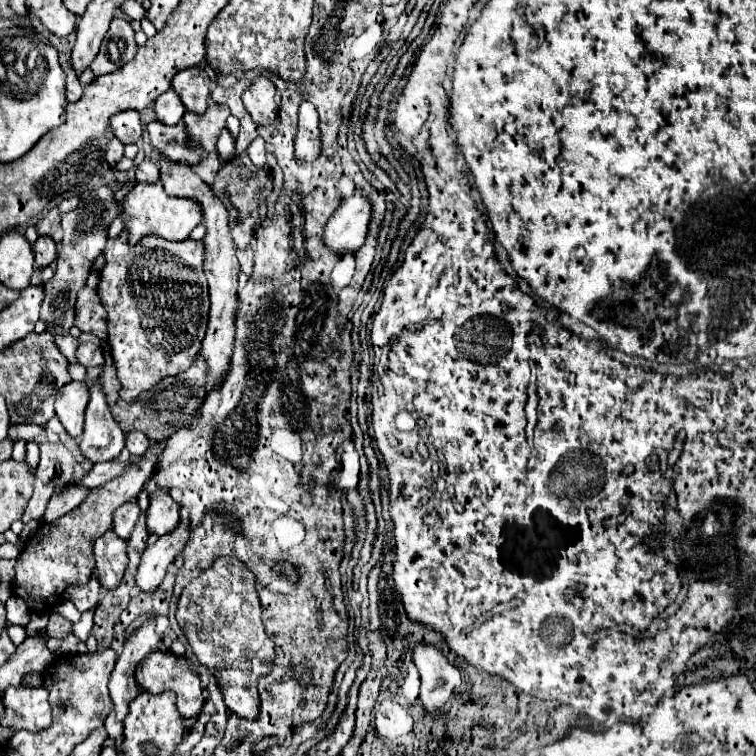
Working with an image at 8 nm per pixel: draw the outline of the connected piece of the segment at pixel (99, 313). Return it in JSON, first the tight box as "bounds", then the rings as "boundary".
{"bounds":[75,287,107,339],"boundary":[[[83,287],[77,293],[75,303],[75,327],[85,333],[93,333],[99,339],[107,339],[107,323],[105,323],[105,309],[99,303],[97,291]]]}

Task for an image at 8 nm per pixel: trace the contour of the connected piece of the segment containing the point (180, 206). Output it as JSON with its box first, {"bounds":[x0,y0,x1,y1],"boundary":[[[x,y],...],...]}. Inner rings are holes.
{"bounds":[123,183,201,243],"boundary":[[[137,183],[125,197],[123,219],[125,219],[125,227],[129,227],[129,243],[137,243],[143,235],[149,235],[149,233],[161,235],[167,241],[183,241],[189,237],[193,227],[201,223],[201,207],[197,207],[193,199],[177,199],[177,197],[165,195],[165,189],[161,185]],[[133,219],[149,219],[149,221],[135,223]]]}

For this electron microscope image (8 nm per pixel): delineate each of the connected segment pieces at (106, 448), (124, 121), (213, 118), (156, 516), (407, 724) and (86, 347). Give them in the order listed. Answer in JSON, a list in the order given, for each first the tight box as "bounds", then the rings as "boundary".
[{"bounds":[79,385,125,461],"boundary":[[[101,385],[91,387],[91,401],[85,409],[85,429],[79,443],[81,453],[91,461],[113,461],[125,447],[125,433],[113,419]]]},{"bounds":[109,111,141,143],"boundary":[[[121,111],[113,115],[109,125],[121,143],[137,143],[141,139],[141,121],[137,111]]]},{"bounds":[183,103,229,157],"boundary":[[[211,103],[211,107],[207,107],[205,115],[193,115],[193,113],[183,115],[183,121],[189,131],[189,141],[203,147],[203,157],[207,157],[211,151],[215,151],[215,143],[217,143],[221,131],[225,129],[227,117],[229,117],[229,107],[219,105],[219,103]]]},{"bounds":[147,489,179,535],"boundary":[[[157,489],[149,495],[147,509],[147,531],[151,535],[165,535],[179,525],[179,505],[169,497],[167,491]]]},{"bounds":[375,699,413,739],"boundary":[[[387,699],[379,705],[375,721],[379,725],[377,733],[387,735],[389,739],[395,739],[399,735],[407,735],[413,727],[413,717],[409,715],[409,711],[391,699]]]},{"bounds":[75,343,103,367],"boundary":[[[79,343],[77,351],[75,351],[75,357],[77,357],[77,361],[79,361],[83,367],[103,365],[103,351],[101,351],[101,347],[95,345],[95,343]]]}]

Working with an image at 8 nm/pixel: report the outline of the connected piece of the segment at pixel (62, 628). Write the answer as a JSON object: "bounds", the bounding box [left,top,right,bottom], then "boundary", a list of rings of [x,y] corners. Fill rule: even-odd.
{"bounds":[47,613,73,639],"boundary":[[[51,613],[49,623],[47,623],[47,635],[49,635],[49,637],[63,639],[63,637],[67,637],[67,635],[71,633],[71,627],[73,627],[71,621],[65,621],[65,619],[59,617],[57,613]]]}

